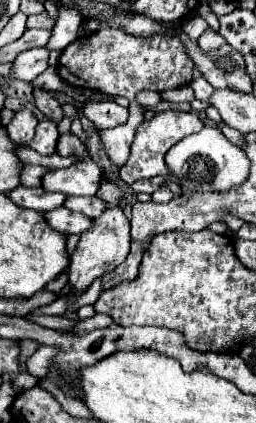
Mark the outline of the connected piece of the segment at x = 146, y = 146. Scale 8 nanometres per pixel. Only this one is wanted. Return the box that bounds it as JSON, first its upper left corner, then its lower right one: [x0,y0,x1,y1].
[119,110,203,184]

